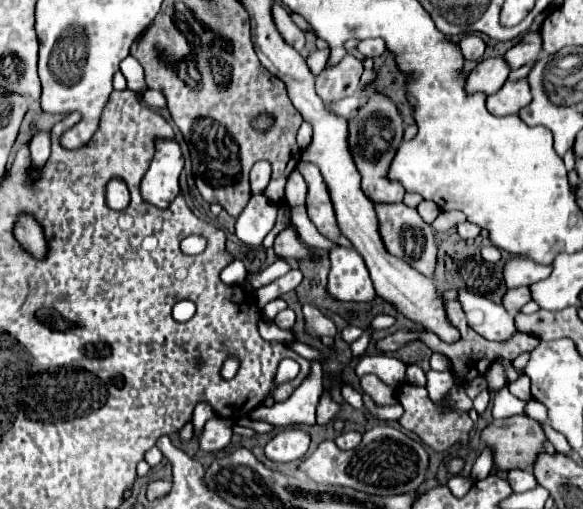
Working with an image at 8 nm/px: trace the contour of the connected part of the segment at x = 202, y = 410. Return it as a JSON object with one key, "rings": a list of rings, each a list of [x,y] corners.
{"rings":[[[199,403],[195,407],[195,413],[193,413],[193,435],[199,439],[201,433],[203,433],[203,427],[205,427],[205,421],[215,417],[213,409],[207,405],[207,403]]]}

